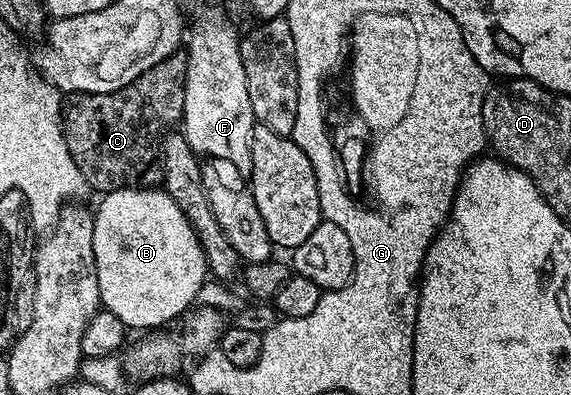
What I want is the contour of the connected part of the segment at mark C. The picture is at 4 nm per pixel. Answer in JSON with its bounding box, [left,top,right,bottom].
[62,52,187,194]

